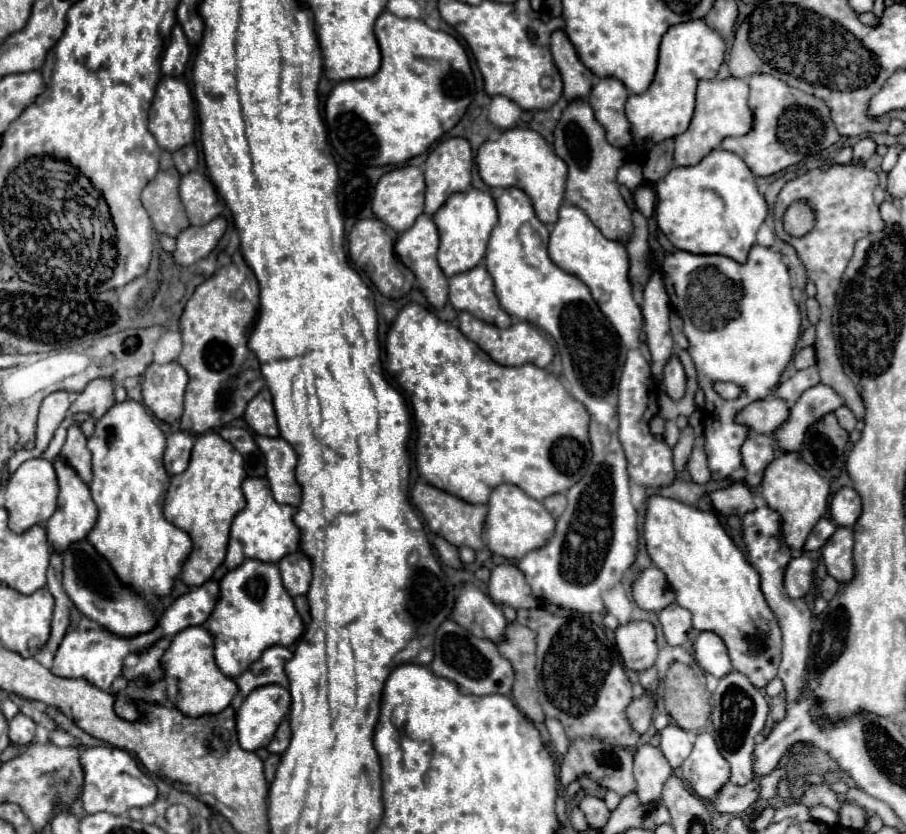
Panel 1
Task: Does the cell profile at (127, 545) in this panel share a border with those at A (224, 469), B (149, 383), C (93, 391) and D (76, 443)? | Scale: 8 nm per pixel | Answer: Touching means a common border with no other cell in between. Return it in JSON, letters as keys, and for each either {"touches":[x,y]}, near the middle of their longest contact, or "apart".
{"A":{"touches":[176,526]},"B":{"touches":[149,412]},"C":{"touches":[106,412]},"D":{"touches":[90,460]}}

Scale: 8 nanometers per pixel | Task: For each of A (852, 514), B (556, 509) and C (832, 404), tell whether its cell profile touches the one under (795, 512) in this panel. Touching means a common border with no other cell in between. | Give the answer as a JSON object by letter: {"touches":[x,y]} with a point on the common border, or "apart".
{"A":{"touches":[828,504]},"B":"apart","C":{"touches":[791,451]}}

